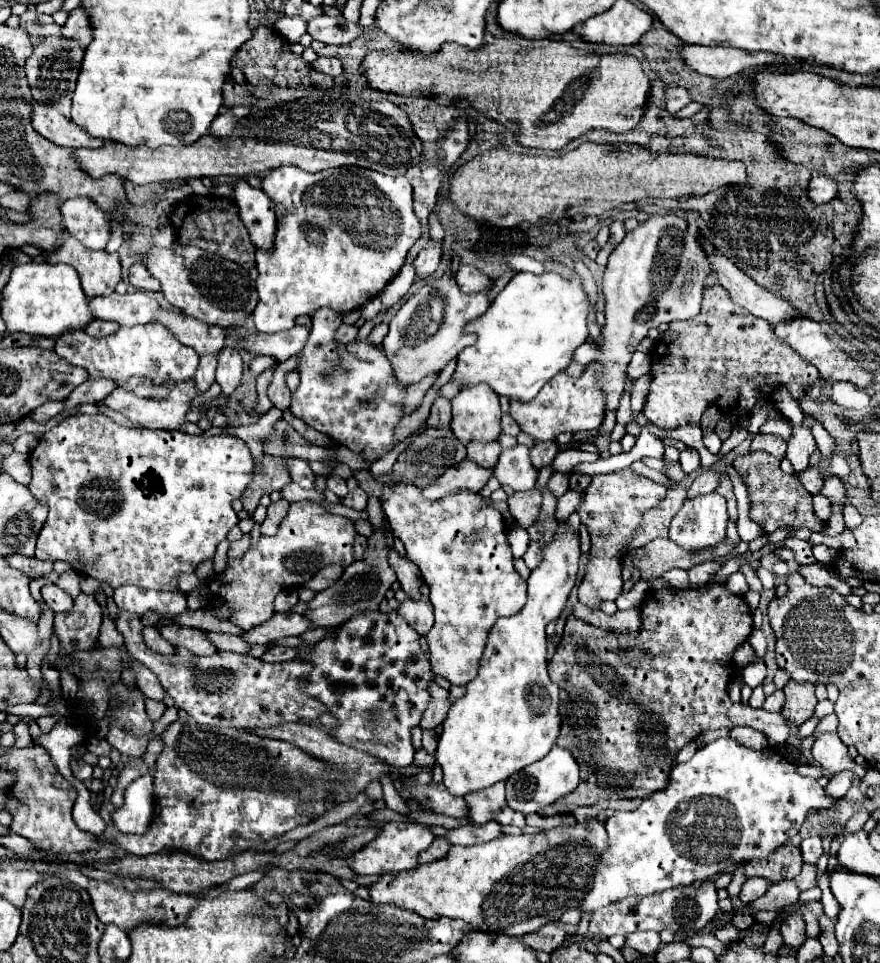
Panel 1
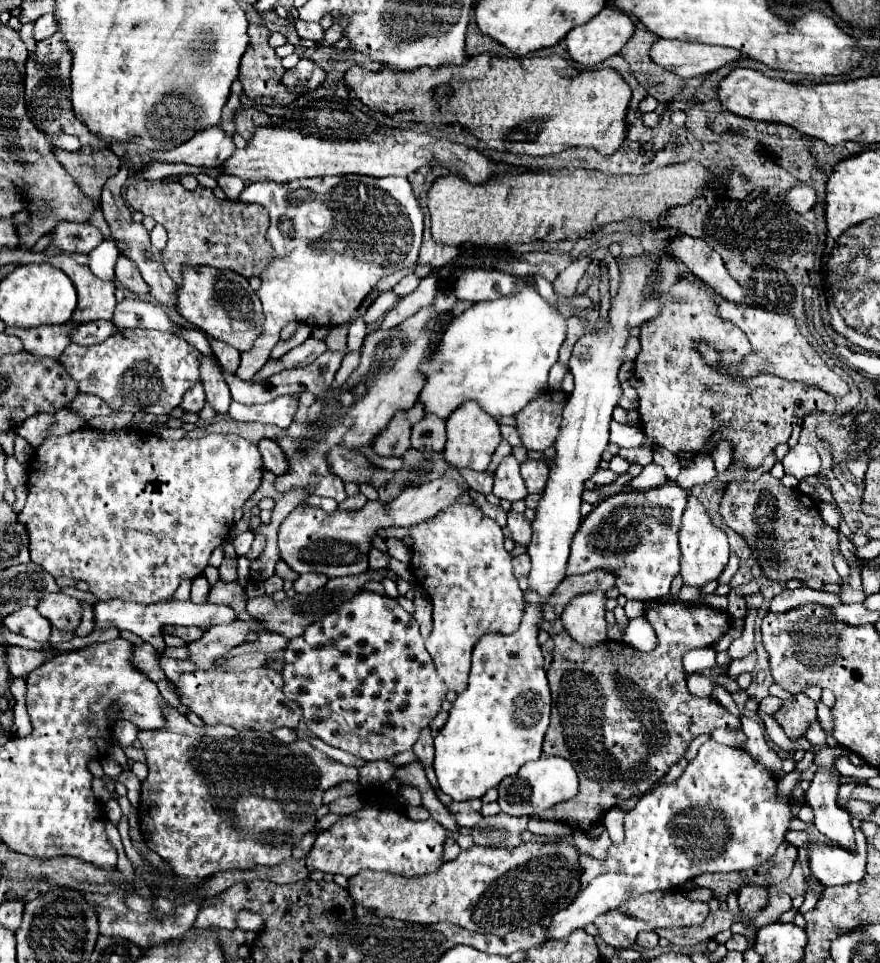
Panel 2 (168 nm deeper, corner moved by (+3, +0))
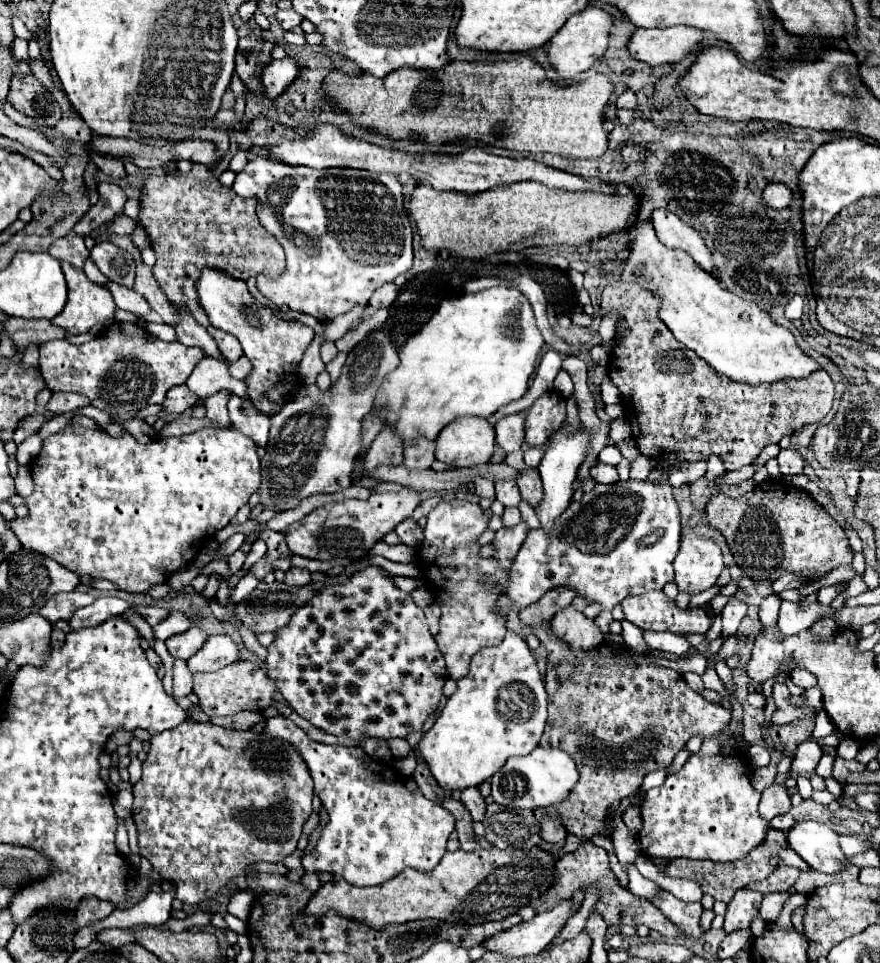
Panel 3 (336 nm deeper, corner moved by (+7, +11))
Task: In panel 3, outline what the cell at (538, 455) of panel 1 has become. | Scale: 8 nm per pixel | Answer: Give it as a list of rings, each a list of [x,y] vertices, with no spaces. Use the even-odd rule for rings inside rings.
[[[527,468],[521,472],[521,476],[517,478],[517,486],[521,490],[521,498],[531,504],[533,508],[539,506],[541,498],[543,498],[543,484],[539,478],[539,472],[535,468]]]

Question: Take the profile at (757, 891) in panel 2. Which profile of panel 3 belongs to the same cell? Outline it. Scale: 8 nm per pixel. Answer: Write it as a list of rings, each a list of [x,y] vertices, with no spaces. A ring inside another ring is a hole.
[[[747,888],[737,890],[733,900],[727,904],[727,914],[725,914],[723,930],[729,934],[729,932],[735,932],[735,930],[749,928],[749,924],[759,914],[761,898],[763,898],[761,892],[753,892],[753,890],[747,890]]]

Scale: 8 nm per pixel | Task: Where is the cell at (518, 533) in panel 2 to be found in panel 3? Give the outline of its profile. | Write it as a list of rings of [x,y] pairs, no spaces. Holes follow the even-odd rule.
[[[521,522],[515,528],[505,528],[505,530],[497,530],[495,538],[493,538],[493,546],[495,546],[495,554],[493,558],[497,558],[497,562],[501,562],[501,568],[505,572],[509,572],[513,558],[517,556],[517,550],[521,548],[525,536],[527,536],[529,528]]]

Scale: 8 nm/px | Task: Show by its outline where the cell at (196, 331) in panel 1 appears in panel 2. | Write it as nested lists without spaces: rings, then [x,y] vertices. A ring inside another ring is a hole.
[[[211,353],[211,355],[199,355],[199,363],[201,363],[199,371],[201,371],[201,381],[203,381],[203,387],[207,393],[207,401],[211,403],[211,407],[217,413],[227,413],[233,399],[231,399],[225,379],[223,379],[219,361]]]

